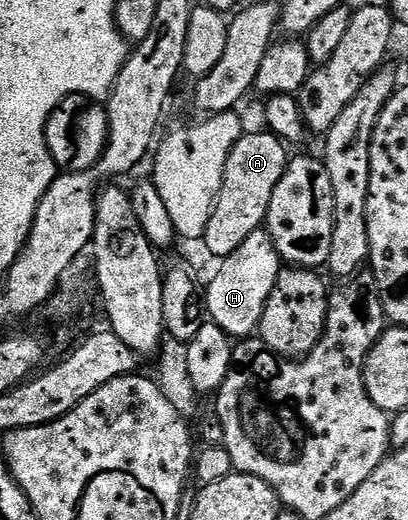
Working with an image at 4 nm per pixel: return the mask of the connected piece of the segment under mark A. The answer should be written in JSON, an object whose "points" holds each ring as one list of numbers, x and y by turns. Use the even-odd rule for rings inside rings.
{"points":[[248,131,238,139,238,143,230,151,230,159,226,159,222,187,216,196,210,223,206,223,203,236,214,255,221,259,228,257,267,222,270,199,274,199,274,187,278,187,290,160,290,153,287,151,289,152,285,142,269,131]]}

